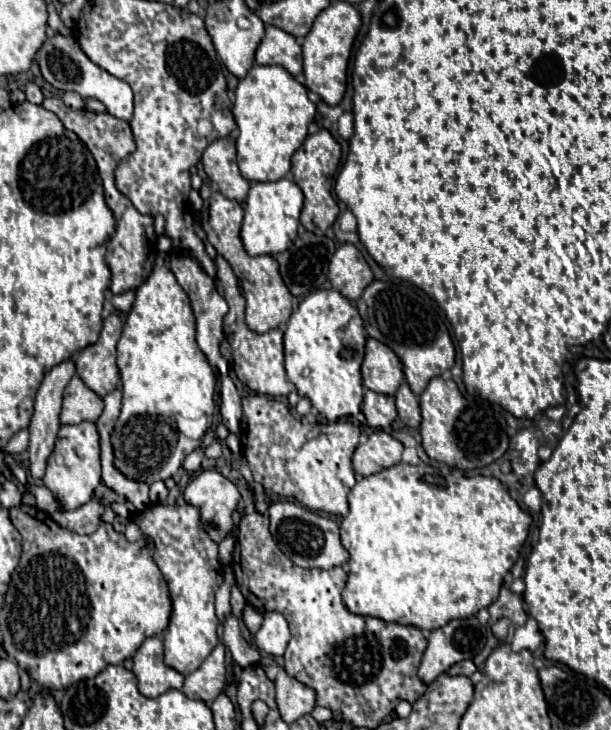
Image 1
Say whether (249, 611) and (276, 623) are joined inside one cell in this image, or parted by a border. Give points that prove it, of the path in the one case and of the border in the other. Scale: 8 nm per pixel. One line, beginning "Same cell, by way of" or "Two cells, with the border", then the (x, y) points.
Two cells, with the border (251, 637), (253, 635), (256, 635), (258, 633), (258, 630), (261, 628), (261, 625), (263, 624), (263, 613)

